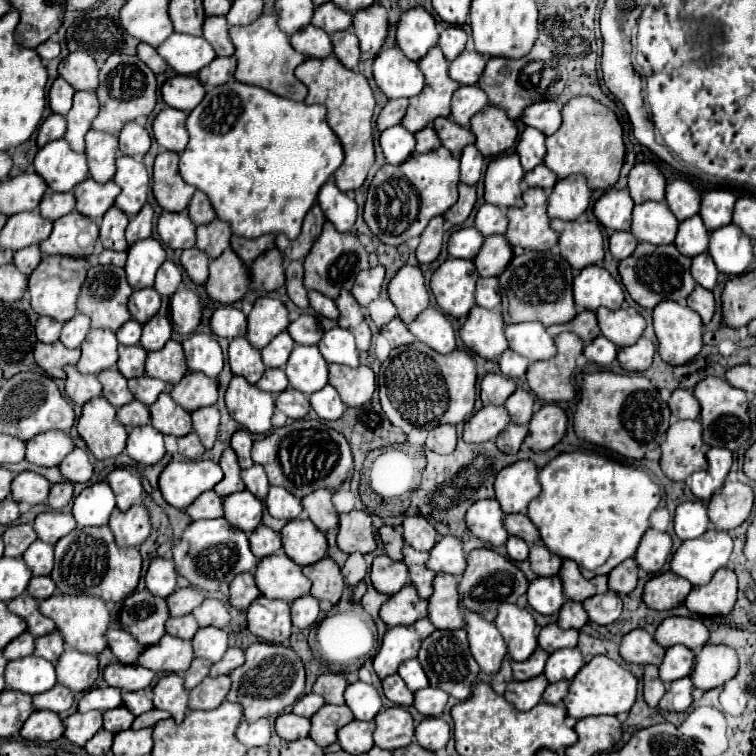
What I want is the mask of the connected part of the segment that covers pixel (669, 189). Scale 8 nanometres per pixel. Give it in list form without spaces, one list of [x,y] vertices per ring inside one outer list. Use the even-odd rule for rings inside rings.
[[[674,180],[666,186],[666,204],[682,222],[700,210],[700,192],[688,180]]]

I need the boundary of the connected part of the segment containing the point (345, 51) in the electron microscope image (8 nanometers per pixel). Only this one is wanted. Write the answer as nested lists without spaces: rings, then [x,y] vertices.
[[[344,30],[332,34],[332,44],[334,44],[334,56],[346,66],[346,68],[356,68],[360,62],[360,44],[354,32]]]

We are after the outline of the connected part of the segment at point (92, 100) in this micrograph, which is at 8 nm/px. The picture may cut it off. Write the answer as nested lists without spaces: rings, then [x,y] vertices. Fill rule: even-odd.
[[[76,92],[74,94],[74,106],[66,114],[68,130],[66,140],[70,142],[70,148],[74,152],[84,152],[84,136],[92,126],[92,120],[98,114],[98,98],[96,92]]]

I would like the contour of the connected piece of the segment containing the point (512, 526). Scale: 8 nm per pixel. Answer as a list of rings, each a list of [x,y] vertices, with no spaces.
[[[508,514],[504,518],[504,526],[508,528],[510,534],[520,536],[528,544],[540,542],[540,532],[538,532],[538,528],[534,526],[534,522],[526,514]]]

